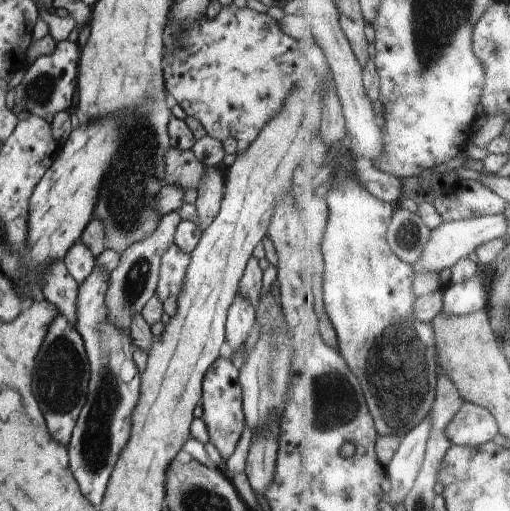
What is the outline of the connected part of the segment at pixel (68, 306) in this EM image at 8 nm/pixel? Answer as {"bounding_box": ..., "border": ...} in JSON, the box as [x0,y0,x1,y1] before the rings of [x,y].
{"bounding_box":[42,259,78,325],"border":[[[56,259],[50,263],[48,273],[44,275],[42,285],[44,301],[54,305],[60,316],[64,316],[70,325],[76,323],[76,297],[78,297],[78,283],[68,273],[63,259]]]}

